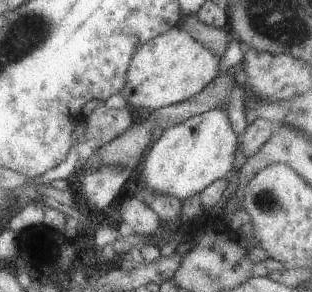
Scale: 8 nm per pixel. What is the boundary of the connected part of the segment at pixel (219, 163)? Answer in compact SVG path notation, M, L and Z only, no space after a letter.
M211 109L165 128L140 163L140 189L149 188L151 192L175 196L184 201L199 194L211 183L230 175L235 152L239 148L239 138L228 116L223 109Z

